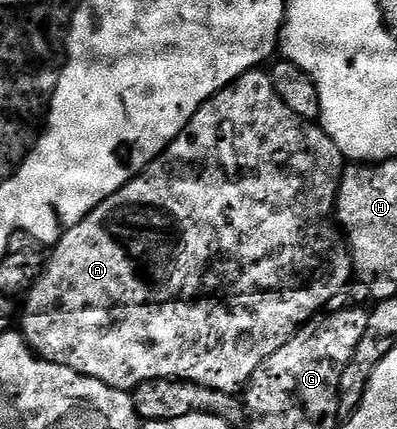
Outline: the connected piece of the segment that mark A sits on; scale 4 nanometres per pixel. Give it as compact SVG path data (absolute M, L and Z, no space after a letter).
M268 70L243 73L230 87L224 87L206 101L179 137L172 139L145 170L137 172L123 189L103 200L90 215L79 221L79 225L62 231L61 240L52 244L45 271L24 296L25 312L19 315L20 334L25 336L25 342L38 359L58 363L120 391L132 392L133 388L156 379L182 379L219 389L228 395L244 392L255 369L259 369L275 349L283 349L310 319L324 312L331 297L345 290L354 278L349 244L335 218L337 190L341 188L341 174L346 166L347 160L339 145L331 141L320 125L291 113L291 109L283 105L283 97L275 93L273 77Z

